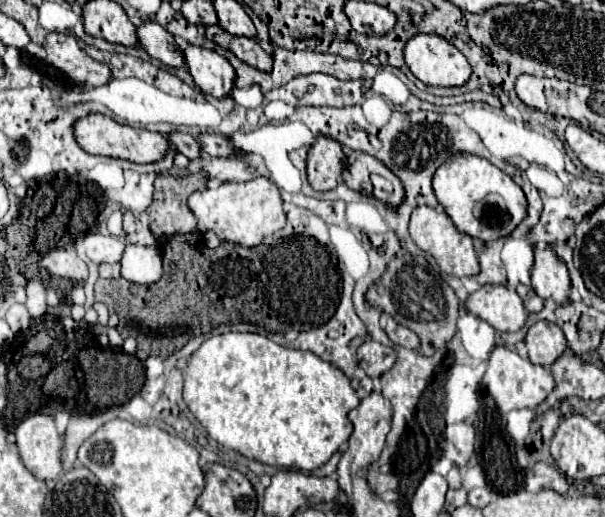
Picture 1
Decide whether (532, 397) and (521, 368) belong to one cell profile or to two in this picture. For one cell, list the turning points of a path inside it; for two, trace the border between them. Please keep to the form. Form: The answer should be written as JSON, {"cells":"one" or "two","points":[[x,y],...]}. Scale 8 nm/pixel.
{"cells":"one","points":[[529,380]]}

